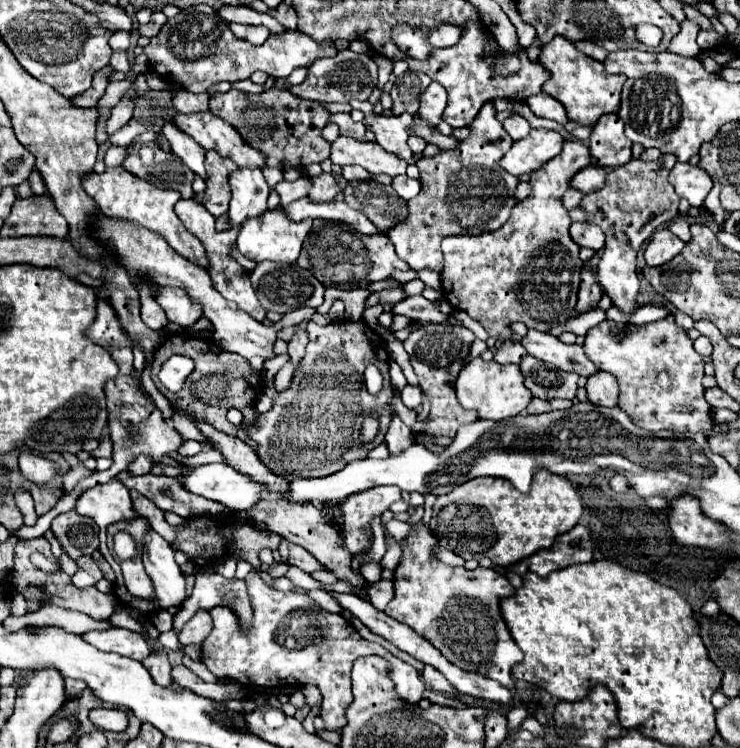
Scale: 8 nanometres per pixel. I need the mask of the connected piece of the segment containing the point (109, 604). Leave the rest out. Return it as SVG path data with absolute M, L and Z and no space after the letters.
M45 536L31 538L31 540L19 540L17 546L15 546L15 566L13 566L13 572L5 580L5 594L13 594L15 584L17 584L17 594L23 594L25 600L27 600L27 604L29 604L27 612L35 612L43 604L55 604L55 606L61 606L61 608L67 608L67 610L83 612L83 614L87 614L87 616L91 616L95 620L107 620L113 614L115 597L112 593L99 592L95 586L75 588L73 582L69 580L69 576L65 572L61 572L61 570L57 570L53 574L43 574L29 560L31 552L35 552L35 550L43 552L49 560L57 562L57 558L51 552L51 544L49 544L49 540Z

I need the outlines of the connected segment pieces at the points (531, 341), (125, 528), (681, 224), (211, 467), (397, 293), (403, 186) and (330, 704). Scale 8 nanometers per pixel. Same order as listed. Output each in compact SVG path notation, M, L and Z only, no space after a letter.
M529 330L521 342L531 356L535 356L547 364L553 364L559 370L575 372L585 378L589 378L591 374L597 372L595 364L591 364L591 360L585 356L585 352L579 344L567 346L559 338L545 334L545 332L535 332L535 330Z
M139 518L139 522L129 522L129 524L115 524L109 528L109 536L113 536L115 532L127 532L129 536L133 536L137 542L143 540L143 530L147 530L147 520L145 518Z
M677 218L677 220L669 222L667 228L669 228L671 232L675 232L683 242L689 242L689 240L691 240L691 232L689 232L689 222L687 222L687 220Z
M221 462L219 464L203 464L203 466L179 464L177 468L179 468L179 480L187 492L197 494L207 500L213 500L213 502L219 502L219 504L227 506L231 512L243 512L243 510L251 508L259 500L259 490L263 488L257 482L251 482L245 474L239 474L231 466L221 464Z
M391 286L391 288L385 288L381 292L375 292L367 298L367 308L373 306L373 304L397 304L401 300L405 300L407 294L401 286Z
M395 176L393 178L393 190L403 198L403 200L411 200L421 192L421 184L419 180L413 180L409 176Z
M257 570L247 574L247 592L253 608L249 628L241 628L239 618L227 606L211 608L213 630L203 642L201 662L217 678L237 680L245 688L283 688L313 684L321 690L320 716L327 730L345 726L345 710L351 704L351 668L357 654L375 654L391 664L389 678L401 700L417 704L423 698L425 684L419 672L395 658L381 644L367 642L341 614L331 614L315 604L307 594L279 592L267 586Z

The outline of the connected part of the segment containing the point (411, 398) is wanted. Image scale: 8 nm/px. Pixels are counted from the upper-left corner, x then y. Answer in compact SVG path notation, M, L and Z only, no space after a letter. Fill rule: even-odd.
M407 384L403 390L401 390L401 400L407 408L417 408L423 400L423 390L419 386L411 386Z

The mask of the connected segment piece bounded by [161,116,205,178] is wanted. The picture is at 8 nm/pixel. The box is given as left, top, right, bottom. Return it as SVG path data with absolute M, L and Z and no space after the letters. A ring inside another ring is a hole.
M163 118L161 120L161 134L169 140L171 144L171 152L177 154L193 172L197 172L203 178L203 170L205 170L205 150L187 134L183 134L175 122L171 122L171 118Z

